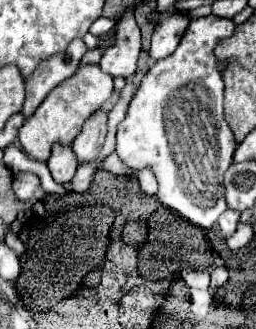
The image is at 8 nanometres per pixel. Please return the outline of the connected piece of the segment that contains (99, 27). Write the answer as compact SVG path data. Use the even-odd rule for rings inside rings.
M99 17L99 19L93 23L91 33L93 33L93 35L105 35L105 33L109 33L109 31L115 27L115 23L117 23L117 17Z

